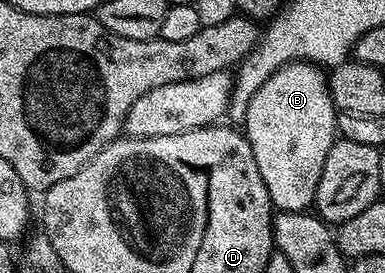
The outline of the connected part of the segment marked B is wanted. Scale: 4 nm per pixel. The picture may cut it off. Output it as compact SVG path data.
M289 62L260 84L246 109L244 133L250 142L252 156L256 156L256 168L260 168L260 176L264 176L264 188L268 188L270 203L279 211L309 211L314 206L320 172L324 172L324 160L328 160L337 128L338 114L323 67L313 62Z

